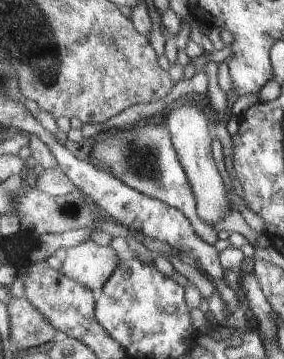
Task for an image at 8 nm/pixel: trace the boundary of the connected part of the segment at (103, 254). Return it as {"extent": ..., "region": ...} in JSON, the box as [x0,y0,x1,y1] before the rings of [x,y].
{"extent":[59,239,122,299],"region":[[[89,239],[66,248],[66,257],[59,272],[92,289],[98,299],[122,257],[114,247],[96,245]]]}

